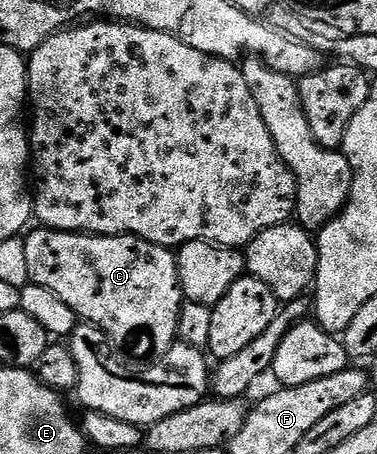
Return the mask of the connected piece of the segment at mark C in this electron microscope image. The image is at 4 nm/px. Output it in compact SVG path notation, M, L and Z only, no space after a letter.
M31 229L24 238L29 281L33 285L52 288L52 292L56 292L56 296L60 296L83 323L103 330L115 347L131 359L157 360L175 346L179 341L178 324L182 321L184 299L178 259L171 247L152 244L131 234L73 234L37 229Z

